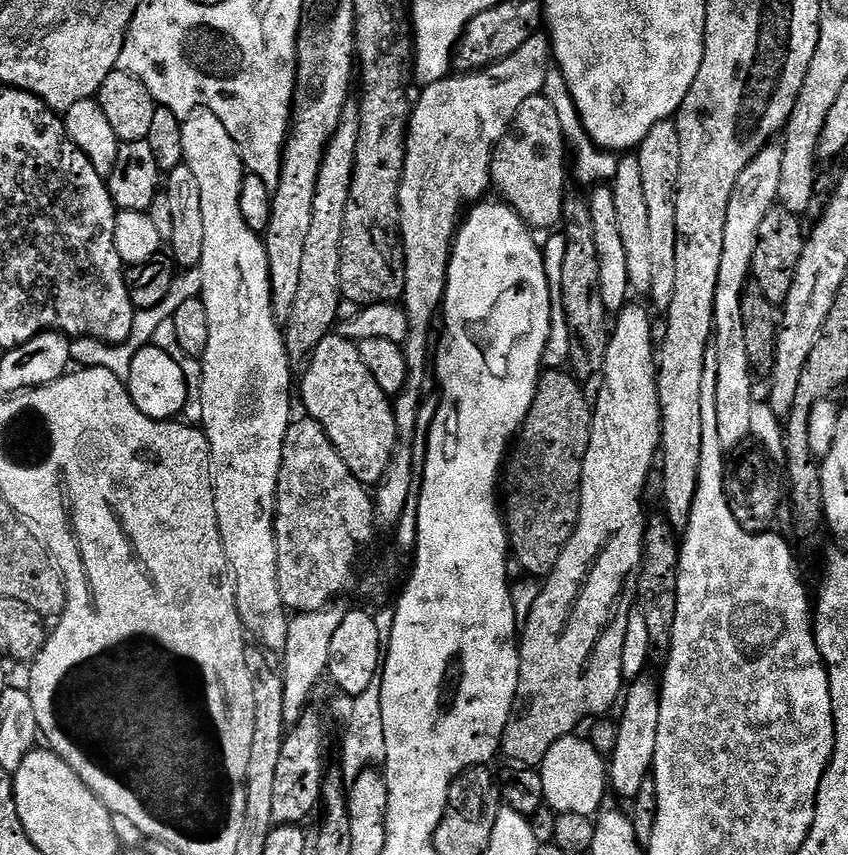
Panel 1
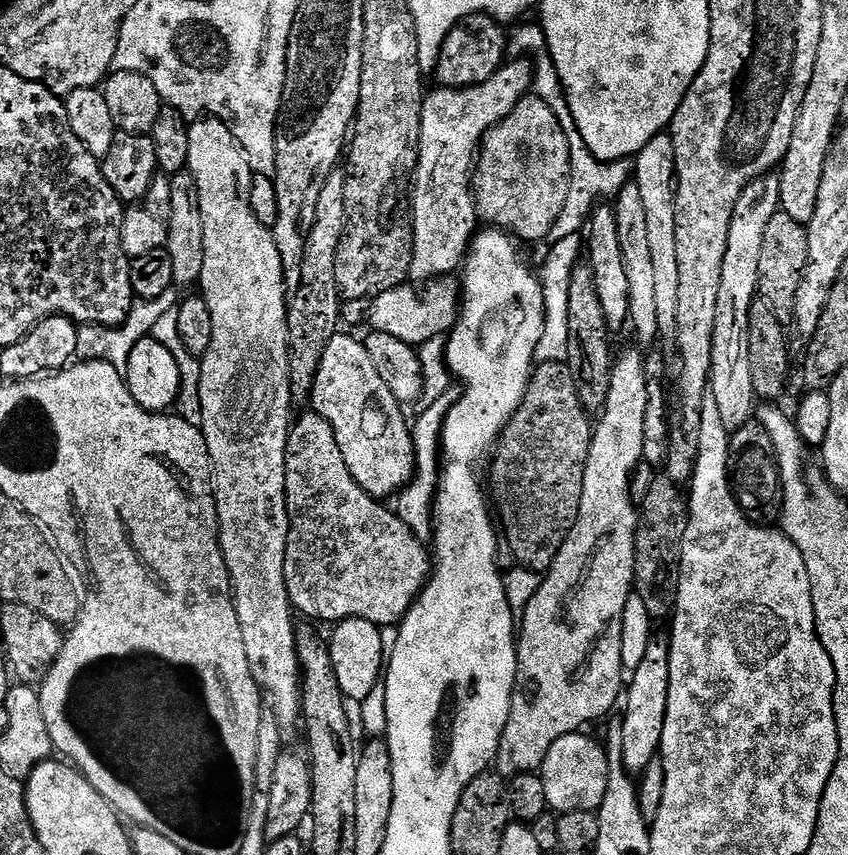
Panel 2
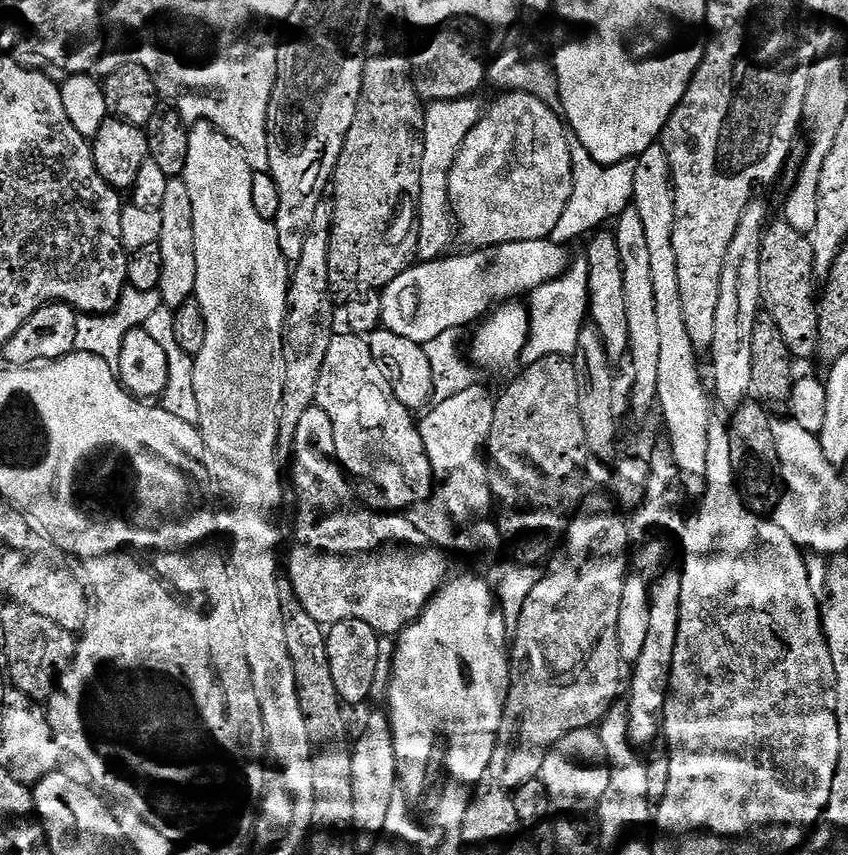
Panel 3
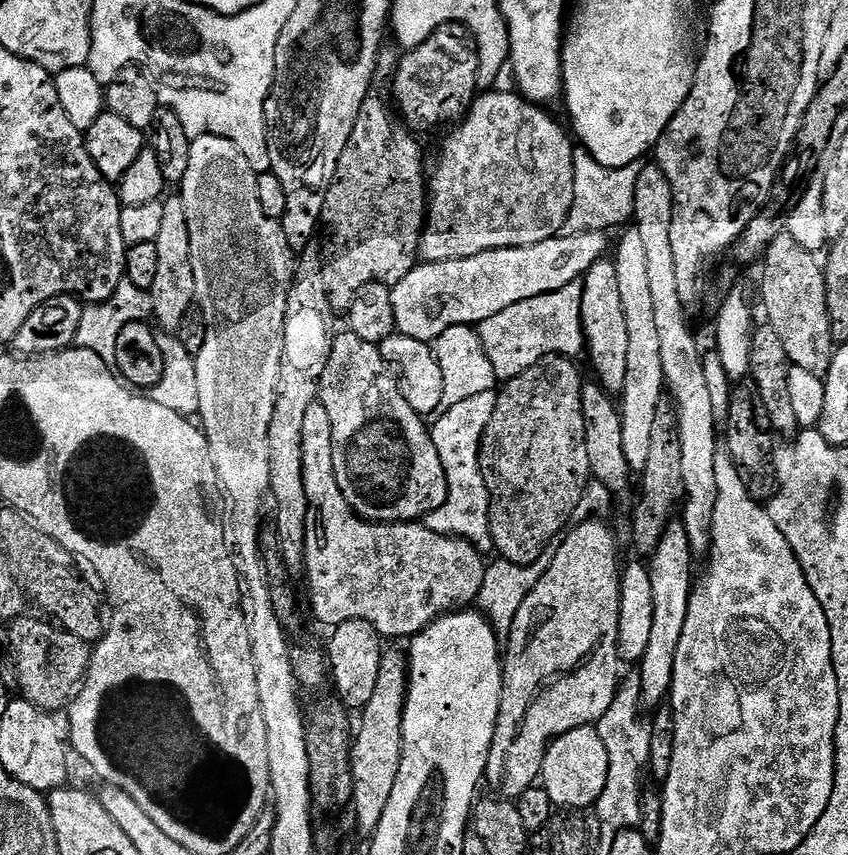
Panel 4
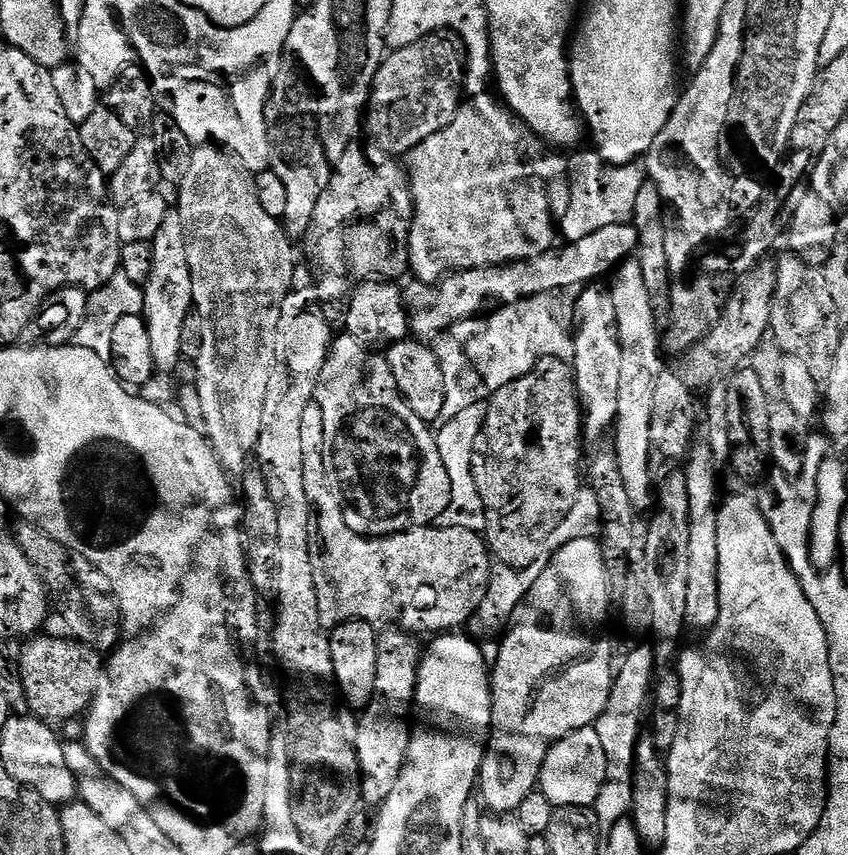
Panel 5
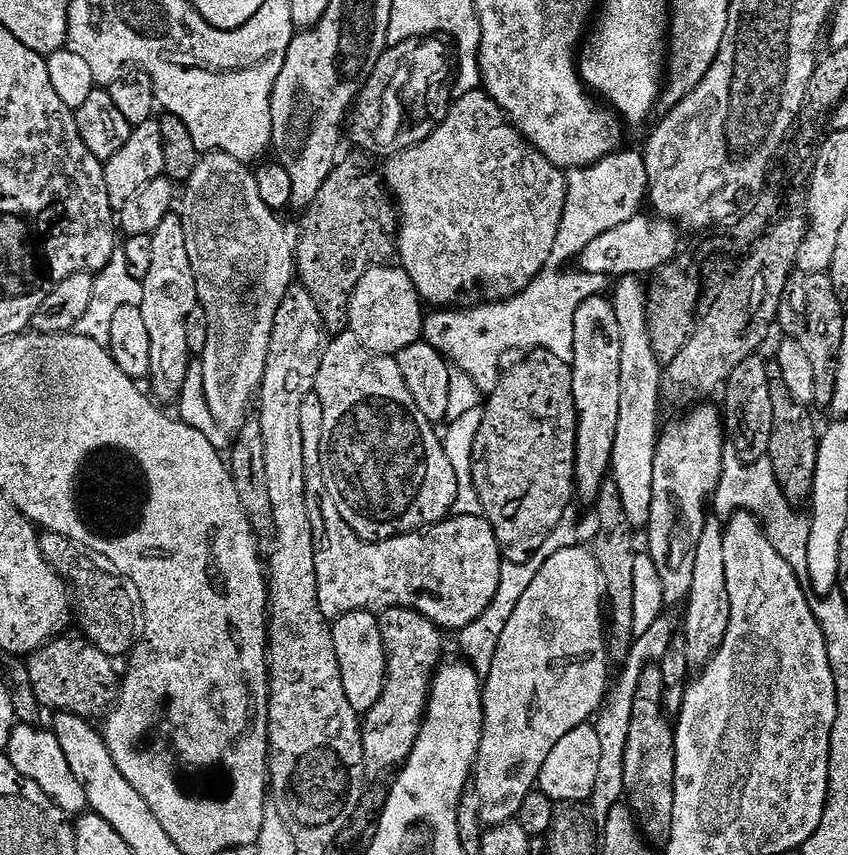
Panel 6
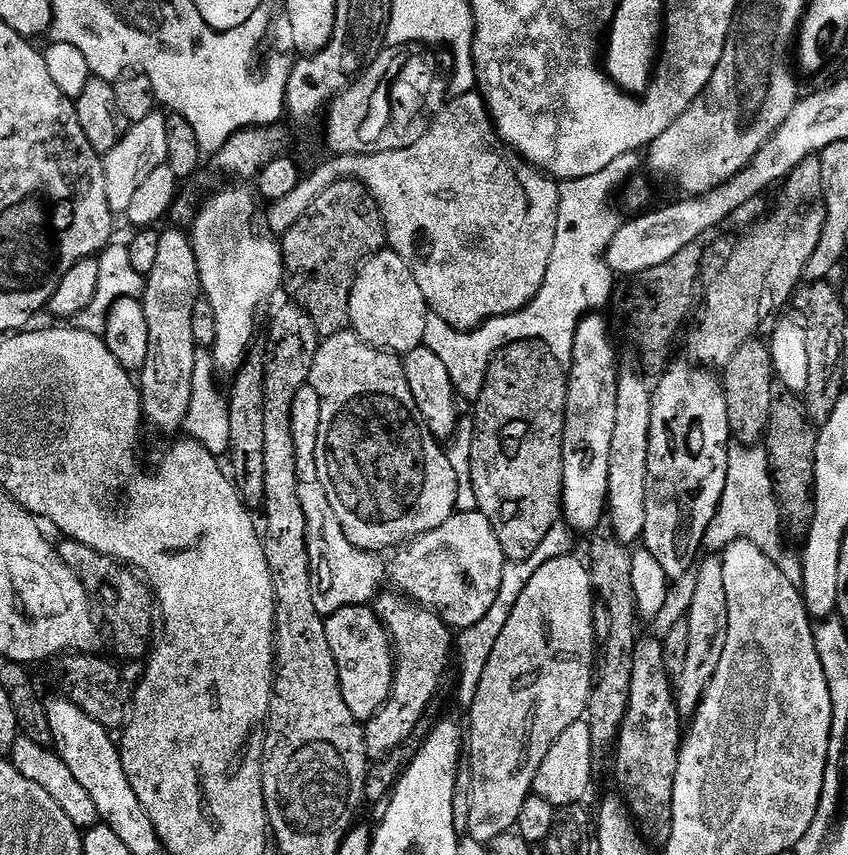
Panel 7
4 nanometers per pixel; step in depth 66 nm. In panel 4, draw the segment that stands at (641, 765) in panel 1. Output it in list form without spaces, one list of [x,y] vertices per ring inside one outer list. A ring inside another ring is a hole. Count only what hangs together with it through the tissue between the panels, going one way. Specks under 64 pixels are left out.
[[[683,523],[669,524],[662,534],[662,542],[658,542],[650,557],[652,573],[650,586],[654,586],[654,626],[650,630],[650,642],[646,646],[646,654],[642,654],[638,662],[643,703],[648,706],[663,705],[672,691],[674,654],[678,654],[678,641],[682,639],[682,626],[686,626],[686,614],[694,587],[692,559],[694,553]]]

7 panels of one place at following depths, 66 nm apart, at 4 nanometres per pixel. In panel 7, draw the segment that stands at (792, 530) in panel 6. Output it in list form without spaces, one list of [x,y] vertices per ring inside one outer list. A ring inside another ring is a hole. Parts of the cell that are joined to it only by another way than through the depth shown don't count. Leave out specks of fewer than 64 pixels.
[[[729,443],[726,490],[722,494],[720,509],[716,511],[706,530],[703,547],[709,553],[720,554],[736,540],[749,540],[783,572],[799,573],[802,568],[801,553],[797,549],[795,552],[794,549],[787,548],[784,545],[784,536],[786,537],[786,529],[781,521],[774,494],[767,447]]]

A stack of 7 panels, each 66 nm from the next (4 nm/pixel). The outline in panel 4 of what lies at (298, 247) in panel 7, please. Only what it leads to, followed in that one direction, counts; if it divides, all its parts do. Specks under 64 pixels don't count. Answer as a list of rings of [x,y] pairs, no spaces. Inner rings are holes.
[[[370,94],[362,102],[362,110],[358,110],[358,122],[354,122],[354,130],[350,130],[350,142],[346,142],[346,150],[342,150],[342,158],[338,158],[336,173],[332,179],[332,185],[328,188],[326,202],[324,203],[322,228],[323,231],[332,232],[332,253],[329,251],[326,256],[326,272],[330,277],[328,280],[327,307],[333,308],[340,314],[346,314],[352,309],[354,298],[367,284],[377,283],[391,286],[402,282],[402,278],[406,278],[406,274],[410,274],[410,270],[416,267],[418,263],[420,235],[423,234],[426,223],[426,172],[424,176],[424,152],[420,149],[419,142],[416,141],[417,133],[398,119],[393,105],[387,99],[384,101],[382,97],[376,95]]]

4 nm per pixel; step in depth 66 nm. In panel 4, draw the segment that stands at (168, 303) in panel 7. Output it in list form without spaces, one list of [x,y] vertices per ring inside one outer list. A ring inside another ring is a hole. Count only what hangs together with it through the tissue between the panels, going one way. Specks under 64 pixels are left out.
[[[178,194],[169,195],[162,203],[162,226],[158,229],[158,271],[152,287],[152,316],[160,323],[159,327],[168,333],[175,333],[180,327],[182,318],[186,318],[186,310],[196,304],[196,287],[194,286],[194,266],[190,266],[190,225],[186,222],[186,206],[182,206],[182,198]]]

